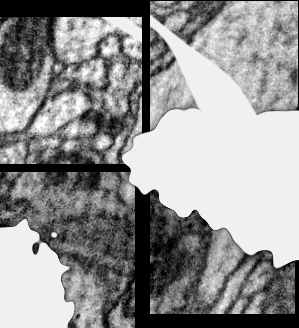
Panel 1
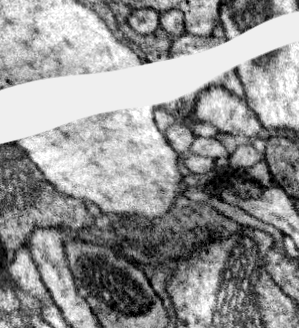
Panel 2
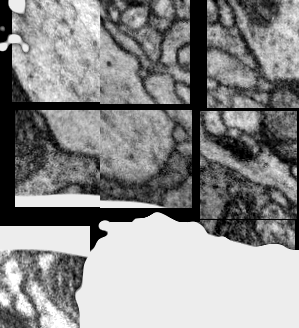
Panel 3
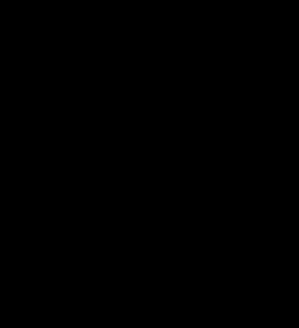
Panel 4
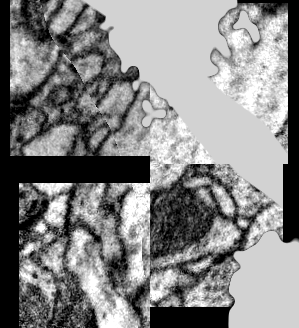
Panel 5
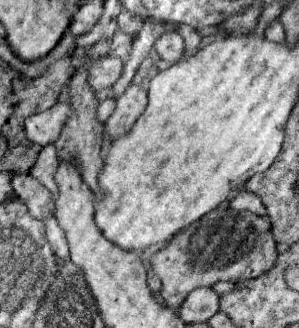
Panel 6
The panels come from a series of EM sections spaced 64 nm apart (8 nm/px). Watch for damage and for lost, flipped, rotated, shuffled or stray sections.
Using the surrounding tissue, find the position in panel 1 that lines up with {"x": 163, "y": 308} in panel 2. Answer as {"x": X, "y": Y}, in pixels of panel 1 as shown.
{"x": 120, "y": 304}

